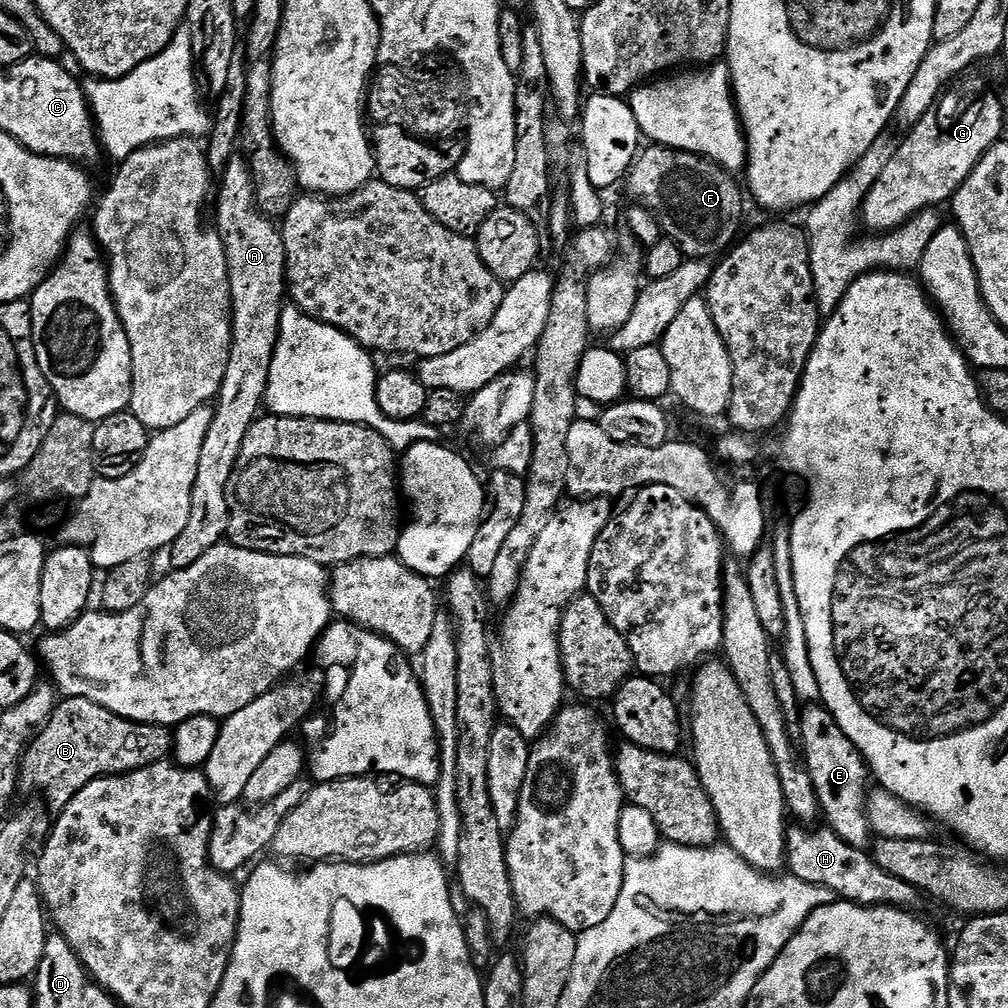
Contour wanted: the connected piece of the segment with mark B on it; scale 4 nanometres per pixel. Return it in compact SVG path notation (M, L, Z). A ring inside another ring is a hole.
M69 696L57 703L52 717L29 744L19 787L24 792L41 792L50 807L63 810L90 782L167 761L173 752L171 727L127 720L86 698Z

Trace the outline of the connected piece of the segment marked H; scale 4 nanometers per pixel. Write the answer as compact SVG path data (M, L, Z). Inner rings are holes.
M804 826L795 827L791 827L785 835L785 853L789 873L797 880L833 889L837 897L868 907L895 906L907 909L909 906L916 906L912 904L922 899L919 888L910 886L910 882L902 882L902 878L894 878L894 874L886 874L886 870L875 864L865 849L843 842L828 827L822 826L816 832Z

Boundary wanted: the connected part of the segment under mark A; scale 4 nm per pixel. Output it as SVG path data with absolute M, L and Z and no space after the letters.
M237 154L230 158L230 162L226 166L224 172L218 176L218 191L214 196L214 204L216 200L216 224L215 231L219 232L222 238L222 246L226 250L226 262L228 263L228 277L230 278L230 294L232 295L232 349L230 350L230 358L226 362L226 378L222 378L222 386L220 387L220 395L214 404L212 421L210 422L210 430L206 430L206 442L202 442L202 458L198 458L198 478L194 478L194 490L192 491L192 505L190 506L190 522L186 522L186 530L182 530L182 534L170 546L172 552L173 569L185 568L194 562L198 562L198 558L202 558L202 554L206 554L214 545L221 543L229 535L228 527L228 483L230 482L230 474L234 470L234 466L238 462L238 454L242 450L242 442L246 438L246 434L251 430L252 425L258 419L258 413L262 408L262 401L266 390L268 389L268 379L270 378L270 366L274 358L274 350L276 349L276 340L280 337L280 319L282 318L282 310L286 307L286 277L288 274L288 259L286 258L286 250L284 249L284 237L281 229L276 228L271 219L263 216L260 208L256 204L256 187L252 181L252 175L248 169L248 162L243 155Z

